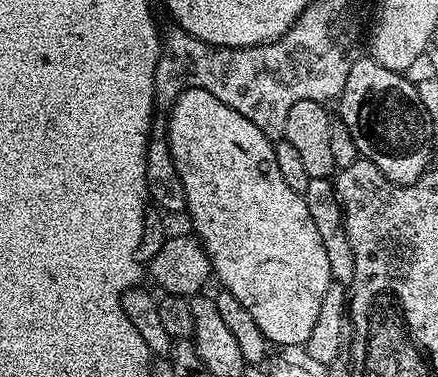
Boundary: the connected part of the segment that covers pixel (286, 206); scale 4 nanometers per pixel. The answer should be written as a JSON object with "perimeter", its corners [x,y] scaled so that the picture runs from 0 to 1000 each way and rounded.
{"perimeter":[[[432,236],[413,244],[400,271],[388,276],[390,308],[381,316],[381,393],[395,416],[395,438],[413,469],[413,491],[422,496],[422,533],[427,554],[425,578],[436,578],[434,610],[447,634],[463,647],[468,671],[482,695],[482,716],[489,737],[500,740],[500,761],[511,772],[532,777],[568,830],[578,830],[578,851],[587,851],[587,873],[610,897],[612,912],[637,920],[683,920],[689,923],[705,905],[705,883],[715,883],[715,859],[724,851],[724,830],[733,822],[733,788],[742,788],[742,767],[760,748],[751,724],[751,692],[742,684],[742,650],[733,650],[733,618],[724,618],[724,597],[715,597],[715,576],[705,576],[705,554],[696,544],[685,509],[660,501],[660,491],[642,472],[642,459],[632,448],[632,416],[628,414],[628,379],[568,321],[568,310],[550,310],[541,289],[514,279],[514,268],[495,268],[486,247],[468,236]]]}

